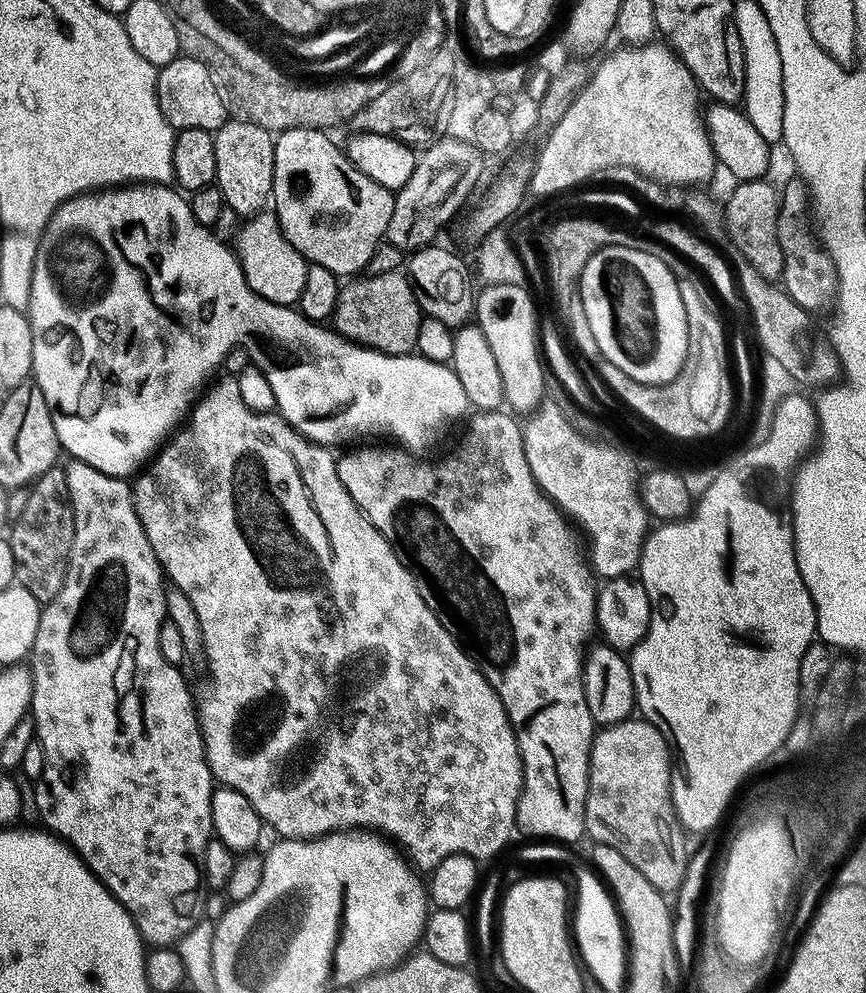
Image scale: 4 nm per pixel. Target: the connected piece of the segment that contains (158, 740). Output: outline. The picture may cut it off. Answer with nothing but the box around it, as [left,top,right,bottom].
[30,459,214,948]

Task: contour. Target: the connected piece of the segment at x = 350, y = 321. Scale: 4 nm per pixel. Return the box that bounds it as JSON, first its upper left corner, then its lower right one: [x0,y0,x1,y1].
[330,270,421,356]

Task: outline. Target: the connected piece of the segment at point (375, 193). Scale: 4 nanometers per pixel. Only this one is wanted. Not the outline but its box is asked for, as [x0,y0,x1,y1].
[271,129,396,278]

